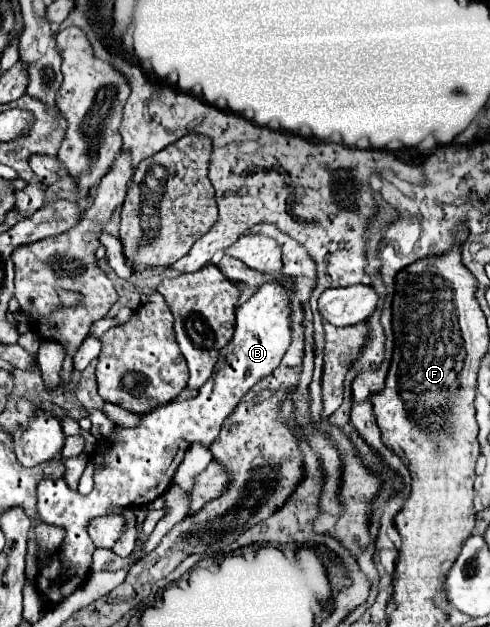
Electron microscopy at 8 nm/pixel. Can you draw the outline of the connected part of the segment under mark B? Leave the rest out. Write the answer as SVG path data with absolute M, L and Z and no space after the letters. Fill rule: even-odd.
M283 278L273 280L263 284L237 308L237 328L233 340L221 350L215 374L199 388L195 398L183 402L173 400L151 410L149 414L143 414L141 426L137 428L117 428L117 434L107 440L107 454L95 454L95 486L89 496L73 492L63 478L43 480L37 486L37 510L41 520L67 530L61 550L51 556L51 564L37 576L37 594L45 604L55 606L67 598L63 594L63 584L69 578L69 594L73 594L73 590L77 590L77 586L89 576L91 556L95 552L95 546L87 534L91 518L107 514L111 506L137 508L161 496L169 488L187 448L195 442L209 446L217 438L223 420L239 406L241 398L261 378L273 374L291 342L291 292L291 284L283 282Z

